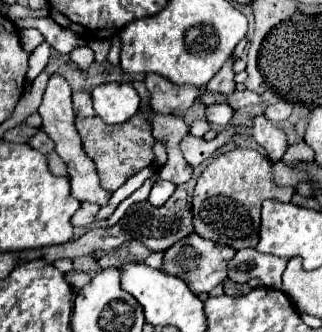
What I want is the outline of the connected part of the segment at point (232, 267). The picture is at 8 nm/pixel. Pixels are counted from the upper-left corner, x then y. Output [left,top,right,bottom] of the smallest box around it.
[228,248,288,288]

